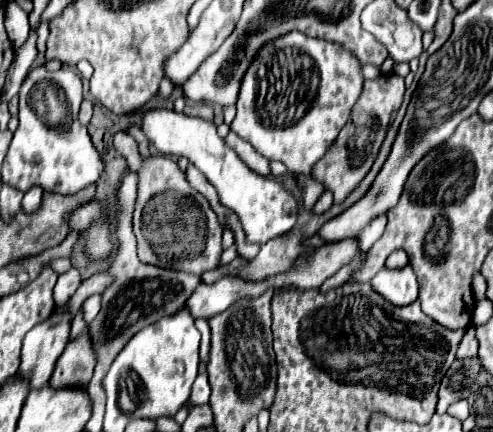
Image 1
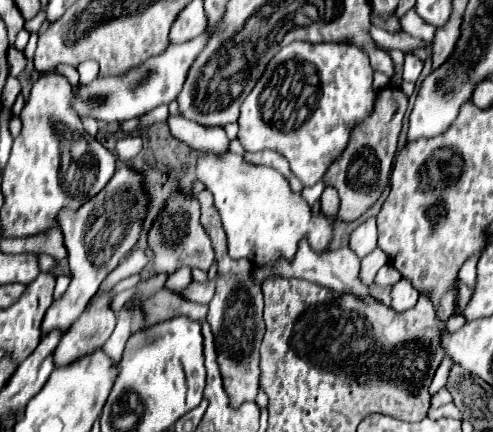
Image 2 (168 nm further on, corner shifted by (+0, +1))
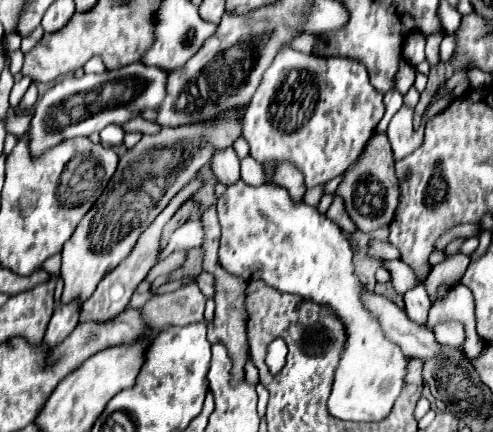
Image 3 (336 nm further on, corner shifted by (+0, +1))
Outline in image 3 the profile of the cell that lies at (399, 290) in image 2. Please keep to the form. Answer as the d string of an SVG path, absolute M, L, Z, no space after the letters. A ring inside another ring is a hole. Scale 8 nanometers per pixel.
M416 286L416 288L408 290L404 294L404 302L406 302L406 314L408 314L408 318L412 322L416 322L416 324L426 326L428 312L430 312L430 306L432 306L432 302L430 302L430 298L426 294L426 288L424 286Z

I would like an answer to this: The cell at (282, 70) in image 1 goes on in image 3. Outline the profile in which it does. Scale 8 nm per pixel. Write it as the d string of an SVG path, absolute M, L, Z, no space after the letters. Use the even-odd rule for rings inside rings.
M282 48L276 54L272 66L264 72L264 78L246 110L242 122L242 136L248 140L250 156L254 160L290 160L302 170L306 186L312 188L344 174L348 166L356 162L384 116L382 98L384 94L376 92L376 88L368 80L364 64L360 64L358 60L340 56L322 58L314 54L302 54L292 48Z

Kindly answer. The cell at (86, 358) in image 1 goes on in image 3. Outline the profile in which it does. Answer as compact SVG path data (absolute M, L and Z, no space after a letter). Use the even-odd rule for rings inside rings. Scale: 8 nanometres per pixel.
M194 178L184 190L180 190L172 200L170 200L170 204L160 212L160 216L142 232L142 236L140 236L140 240L136 242L136 246L132 248L132 252L128 254L128 258L124 260L124 262L120 262L108 276L104 276L104 280L100 280L100 284L98 284L98 288L94 290L94 294L84 302L84 306L82 306L82 312L80 312L80 322L88 322L88 320L98 320L98 322L102 322L102 320L112 320L116 314L120 314L126 306L128 306L128 302L130 302L130 296L134 294L134 290L136 290L136 286L148 276L148 272L154 268L154 264L156 264L156 260L158 260L158 256L160 256L160 250L162 250L162 228L166 226L166 222L174 216L174 212L184 204L184 202L188 202L200 188L202 188L202 180L200 178Z

